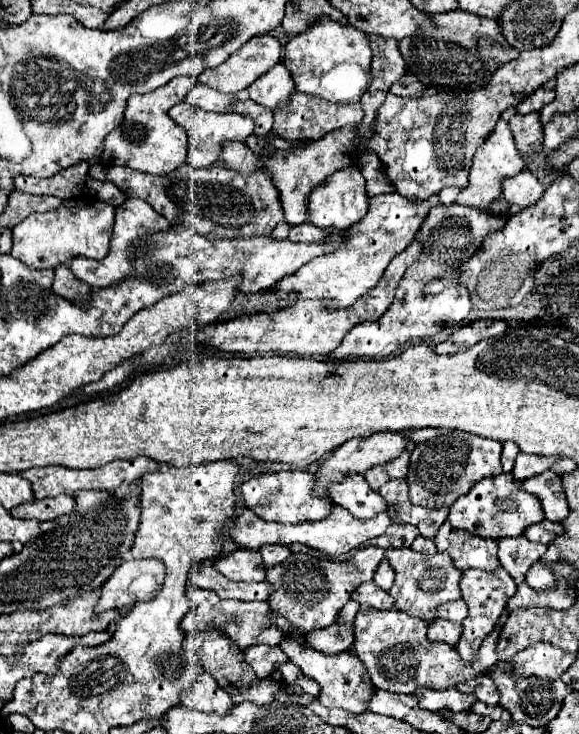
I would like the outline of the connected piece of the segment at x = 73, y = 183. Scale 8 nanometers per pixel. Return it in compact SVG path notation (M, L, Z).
M86 163L74 165L50 179L34 179L34 177L18 175L14 179L14 185L16 189L22 189L24 193L30 193L30 195L54 195L60 199L72 199L86 191L84 179L88 175L88 169L90 165Z

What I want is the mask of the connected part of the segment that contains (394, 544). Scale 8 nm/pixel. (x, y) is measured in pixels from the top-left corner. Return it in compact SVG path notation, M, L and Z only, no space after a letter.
M392 523L383 535L374 540L373 544L386 550L410 547L416 537L418 537L418 529L414 529L412 525Z

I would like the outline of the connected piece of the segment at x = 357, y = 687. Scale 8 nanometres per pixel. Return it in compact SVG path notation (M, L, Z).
M282 641L280 647L288 655L288 659L294 661L302 669L302 673L306 677L314 679L320 685L322 693L318 699L322 701L322 705L326 705L328 709L340 707L350 713L366 711L366 697L370 697L370 693L374 693L374 685L366 673L366 667L354 653L344 651L338 655L324 655L324 653L318 653L316 649L310 649L308 645L294 645L294 641Z

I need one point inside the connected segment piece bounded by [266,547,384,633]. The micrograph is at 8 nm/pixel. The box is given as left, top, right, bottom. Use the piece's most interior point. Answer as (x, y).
(307, 591)

